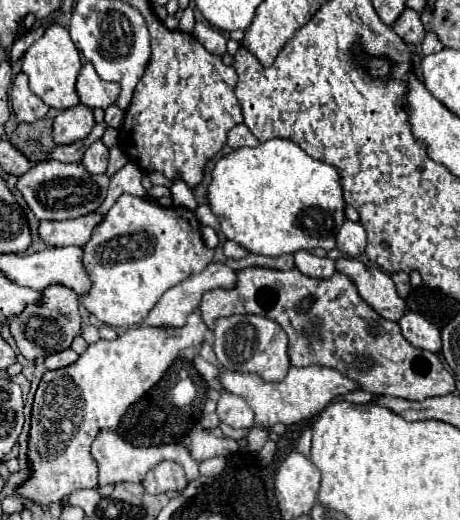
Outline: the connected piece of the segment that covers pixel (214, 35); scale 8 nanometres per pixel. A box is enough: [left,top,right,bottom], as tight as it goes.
[193,22,227,56]

